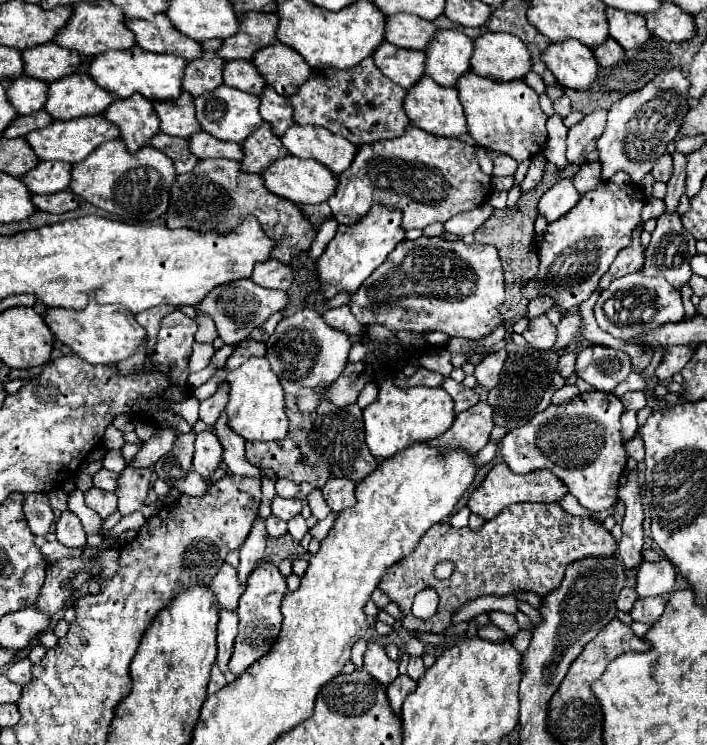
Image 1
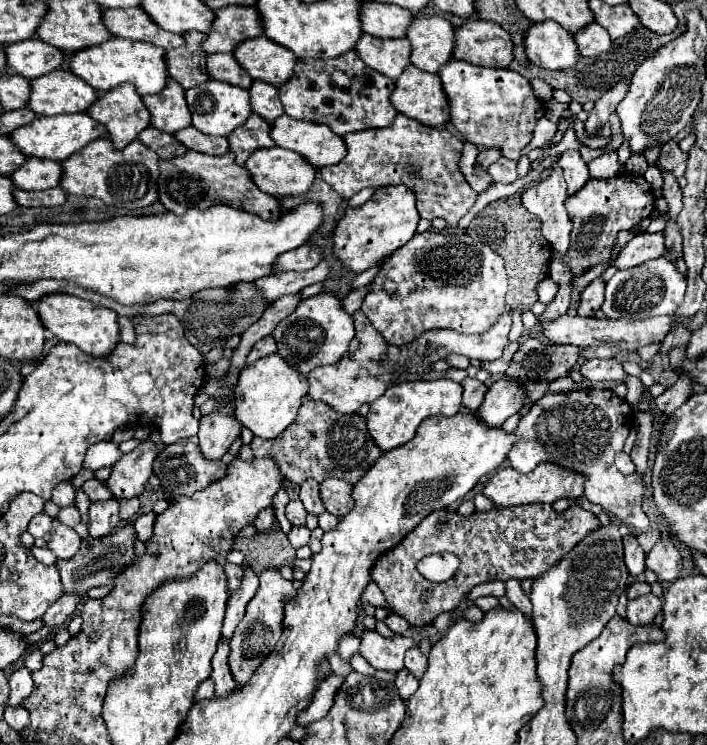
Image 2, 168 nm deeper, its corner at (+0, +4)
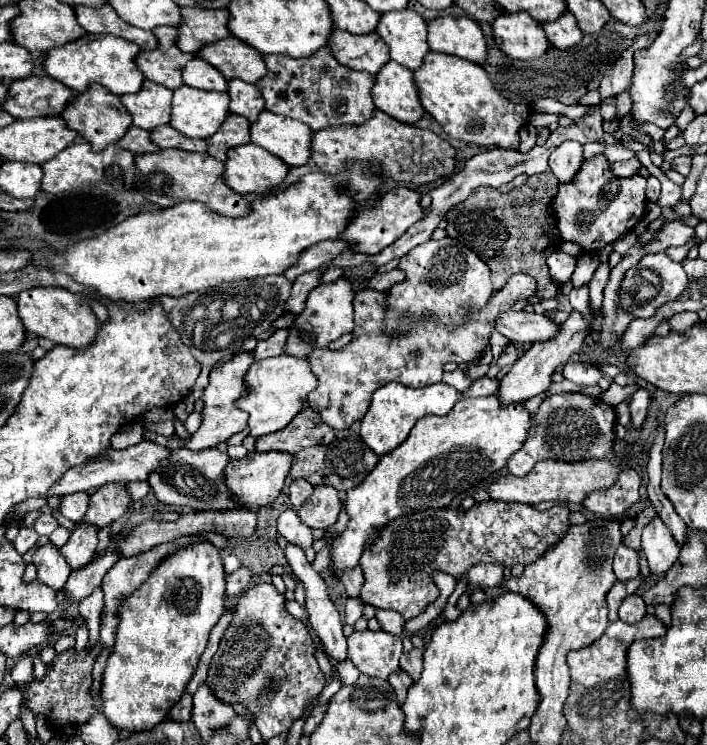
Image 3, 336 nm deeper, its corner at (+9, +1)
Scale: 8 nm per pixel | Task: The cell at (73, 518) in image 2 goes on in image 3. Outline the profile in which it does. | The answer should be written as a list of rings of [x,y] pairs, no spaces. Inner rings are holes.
[[[43,513],[43,515],[35,521],[33,529],[37,531],[37,535],[51,535],[51,531],[53,531],[53,529],[57,529],[57,521],[55,521],[51,515]]]

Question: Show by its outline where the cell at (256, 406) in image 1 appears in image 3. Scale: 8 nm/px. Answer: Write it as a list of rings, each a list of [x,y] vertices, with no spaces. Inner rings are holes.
[[[291,355],[269,357],[255,361],[249,375],[249,393],[239,399],[239,409],[249,413],[249,431],[253,437],[275,433],[291,423],[291,419],[305,407],[309,391],[317,387],[317,379],[311,373],[307,359],[295,359]]]

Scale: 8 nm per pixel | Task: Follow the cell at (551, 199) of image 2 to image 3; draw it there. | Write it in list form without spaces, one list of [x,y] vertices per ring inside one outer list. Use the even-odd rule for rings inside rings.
[[[559,249],[559,251],[555,251],[555,253],[551,253],[551,255],[547,257],[547,263],[549,263],[551,275],[553,275],[555,279],[559,279],[561,285],[563,285],[565,281],[571,279],[571,273],[573,273],[577,261],[575,261],[571,255],[567,255],[567,253],[563,253],[563,251]]]

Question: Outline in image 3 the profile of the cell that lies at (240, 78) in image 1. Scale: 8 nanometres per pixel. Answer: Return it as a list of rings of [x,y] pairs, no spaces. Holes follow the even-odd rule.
[[[193,57],[183,71],[185,85],[193,89],[205,89],[205,91],[227,91],[227,81],[225,77],[211,67],[209,63],[201,61],[199,57]]]

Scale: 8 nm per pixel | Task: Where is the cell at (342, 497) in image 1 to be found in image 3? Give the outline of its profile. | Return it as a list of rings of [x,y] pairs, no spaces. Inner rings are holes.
[[[315,487],[313,495],[301,505],[297,511],[299,519],[311,529],[329,529],[335,525],[337,515],[341,511],[339,491],[333,487]]]

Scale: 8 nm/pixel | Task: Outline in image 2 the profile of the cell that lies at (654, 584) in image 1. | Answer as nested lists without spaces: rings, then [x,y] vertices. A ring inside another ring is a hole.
[[[660,538],[646,554],[646,568],[652,570],[660,582],[674,582],[682,570],[682,556],[672,540]]]

